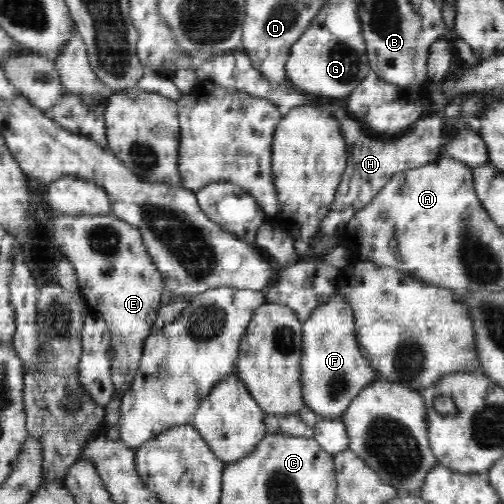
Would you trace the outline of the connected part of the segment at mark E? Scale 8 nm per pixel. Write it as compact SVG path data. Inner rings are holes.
M58 213L54 215L54 234L60 252L72 263L78 277L80 294L86 302L100 312L110 330L110 350L112 360L112 383L115 396L124 396L131 390L132 380L139 371L145 340L151 336L157 314L161 308L161 296L165 283L161 271L156 268L138 228L111 213Z

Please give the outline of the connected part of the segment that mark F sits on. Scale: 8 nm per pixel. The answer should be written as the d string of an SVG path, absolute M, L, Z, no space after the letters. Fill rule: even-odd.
M343 294L329 297L325 304L318 305L309 318L302 323L303 404L319 418L340 417L358 393L373 382L377 372L371 361L364 356L356 326L355 310L352 310Z

